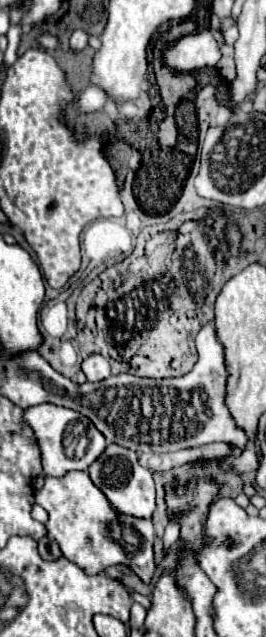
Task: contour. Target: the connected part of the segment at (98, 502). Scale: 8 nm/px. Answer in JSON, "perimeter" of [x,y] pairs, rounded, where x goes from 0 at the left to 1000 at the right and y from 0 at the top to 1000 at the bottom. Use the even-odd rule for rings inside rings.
{"perimeter":[[[259,739],[244,749],[214,752],[214,749],[169,749],[169,761],[154,771],[132,774],[132,786],[184,805],[184,815],[169,821],[177,827],[177,843],[214,849],[214,856],[229,859],[237,871],[274,881],[282,887],[297,887],[327,903],[365,903],[380,900],[395,890],[410,887],[470,887],[485,890],[538,915],[568,915],[575,900],[583,900],[583,878],[575,878],[575,849],[583,849],[583,830],[568,815],[492,815],[492,808],[447,808],[432,805],[432,799],[417,796],[417,790],[402,790],[402,780],[342,758],[342,749],[327,739]],[[447,818],[462,840],[455,846],[417,846],[410,843],[410,821]]]}

